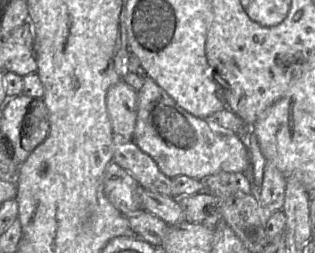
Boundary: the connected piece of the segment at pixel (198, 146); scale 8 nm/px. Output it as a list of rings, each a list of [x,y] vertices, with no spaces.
[[[149,76],[137,91],[137,119],[133,141],[169,178],[188,176],[204,181],[220,172],[247,173],[250,156],[243,137],[226,129],[214,131],[206,119],[195,117],[181,108]]]

